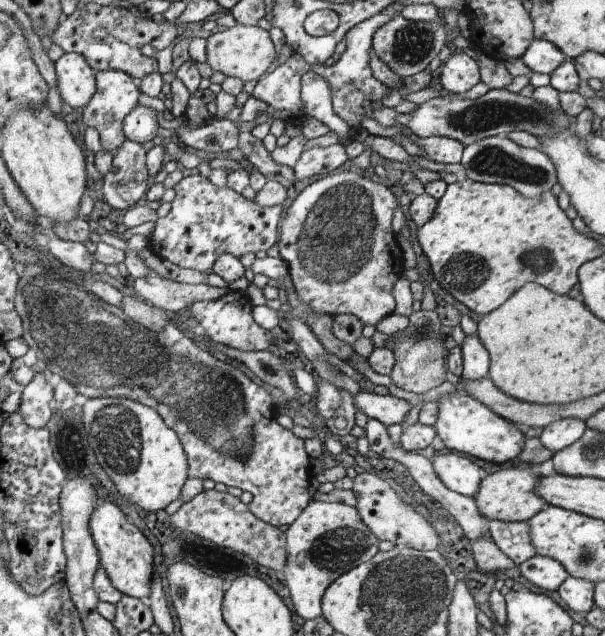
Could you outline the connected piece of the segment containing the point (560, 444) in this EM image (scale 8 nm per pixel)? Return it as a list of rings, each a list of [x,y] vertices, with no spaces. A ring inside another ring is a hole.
[[[566,418],[548,424],[541,431],[536,432],[541,444],[550,452],[558,452],[572,446],[587,430],[584,420]]]

